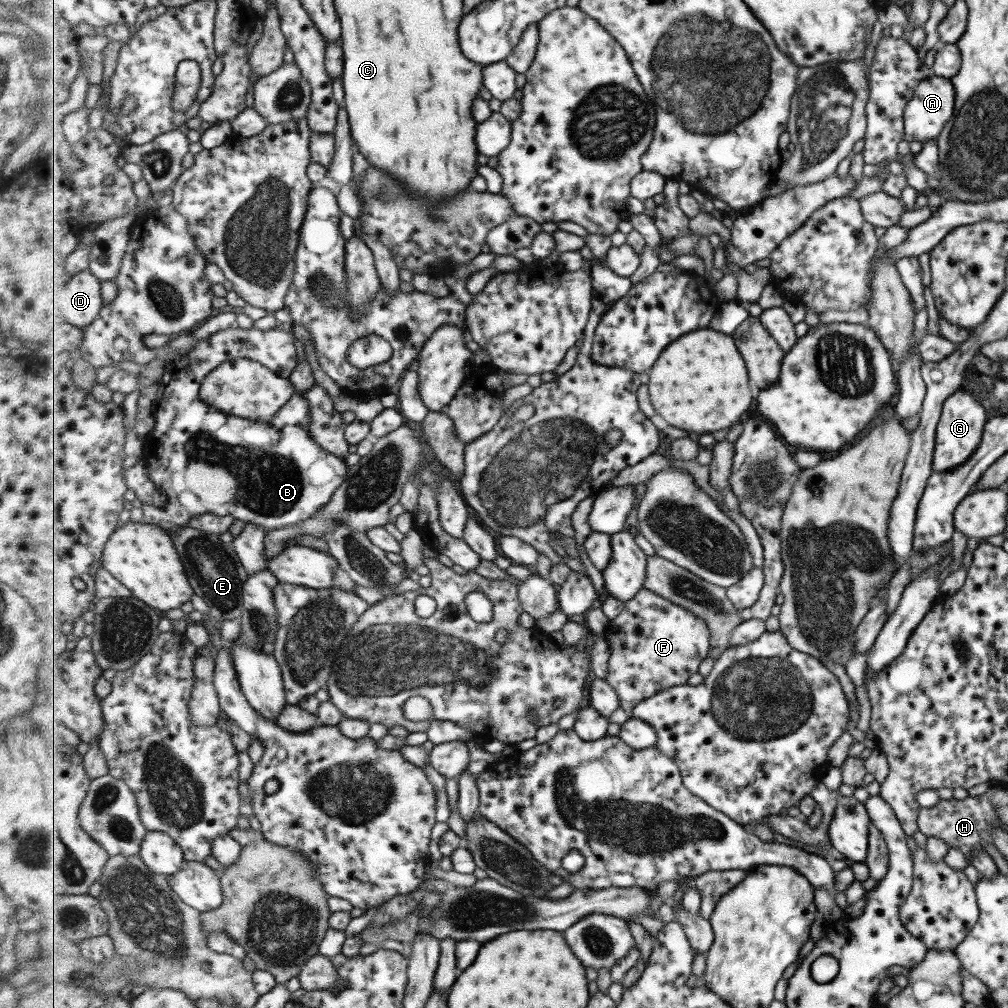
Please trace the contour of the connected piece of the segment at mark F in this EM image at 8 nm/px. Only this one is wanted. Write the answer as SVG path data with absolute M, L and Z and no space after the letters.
M643 588L635 599L625 604L625 609L610 622L604 634L612 654L606 681L616 690L620 698L620 706L631 712L637 704L657 695L658 692L687 684L687 678L697 674L701 662L709 657L712 645L712 632L706 618L697 616L691 609L683 608L647 588Z

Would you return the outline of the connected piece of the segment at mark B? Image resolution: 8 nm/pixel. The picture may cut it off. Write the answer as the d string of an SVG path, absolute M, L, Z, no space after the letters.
M236 326L198 341L185 356L174 358L171 374L167 374L161 382L163 392L154 402L155 429L145 436L142 459L148 466L151 480L159 492L167 495L168 500L161 508L143 504L142 523L155 524L169 532L175 526L188 528L194 516L209 513L231 515L245 523L259 524L265 532L271 532L313 519L334 498L335 491L346 482L349 466L344 458L327 452L313 440L309 432L311 417L308 401L299 392L295 392L295 396L269 423L228 414L205 404L200 397L203 381L223 363L235 359L256 360L289 379L298 365L297 358L295 337L289 332L276 328L266 332L259 328L243 330Z

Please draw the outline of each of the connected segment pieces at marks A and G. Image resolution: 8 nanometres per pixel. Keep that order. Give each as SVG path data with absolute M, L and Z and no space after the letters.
M932 75L920 81L915 86L902 113L904 140L907 142L917 140L917 142L922 143L934 139L941 132L943 124L946 124L947 120L953 116L954 93L949 79Z
M959 388L948 396L942 402L935 427L931 470L943 472L962 466L979 446L983 425L990 414L986 403L977 402L966 390Z

